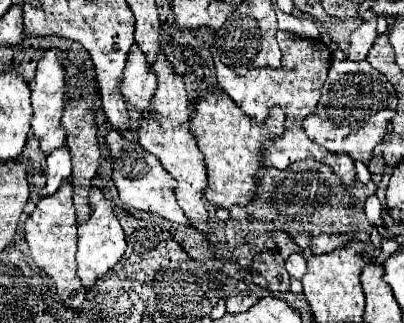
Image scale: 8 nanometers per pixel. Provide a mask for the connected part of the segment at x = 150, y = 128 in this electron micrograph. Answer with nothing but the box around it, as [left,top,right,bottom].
[139,51,207,235]

